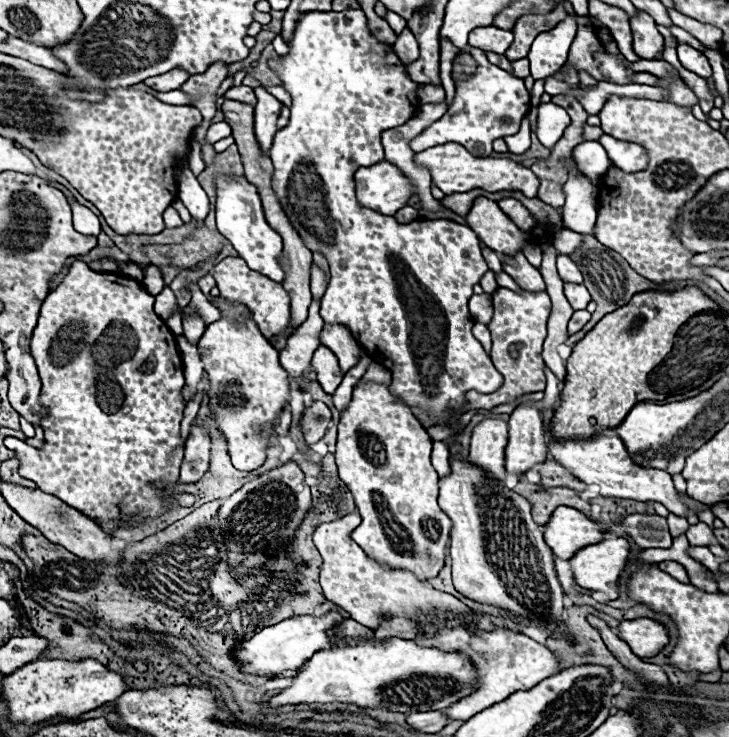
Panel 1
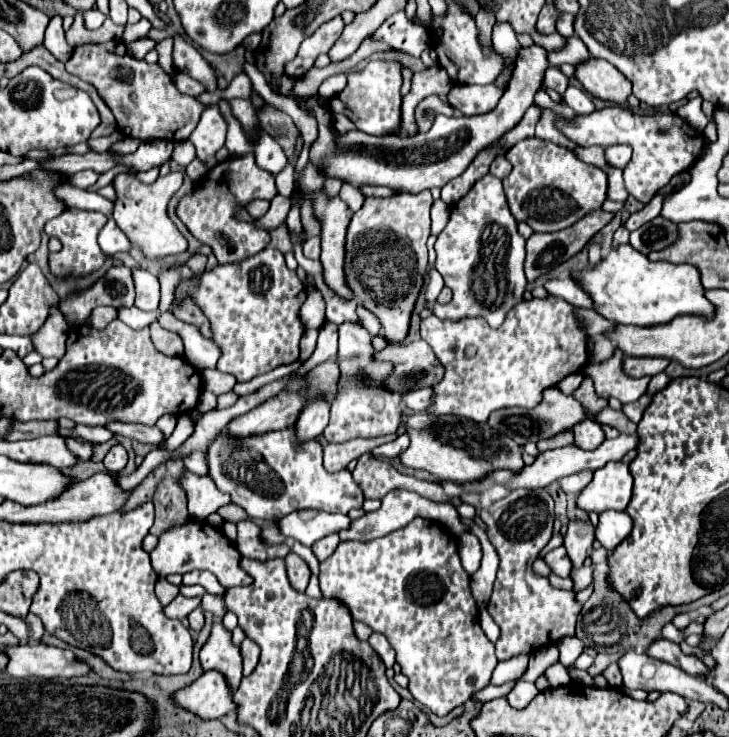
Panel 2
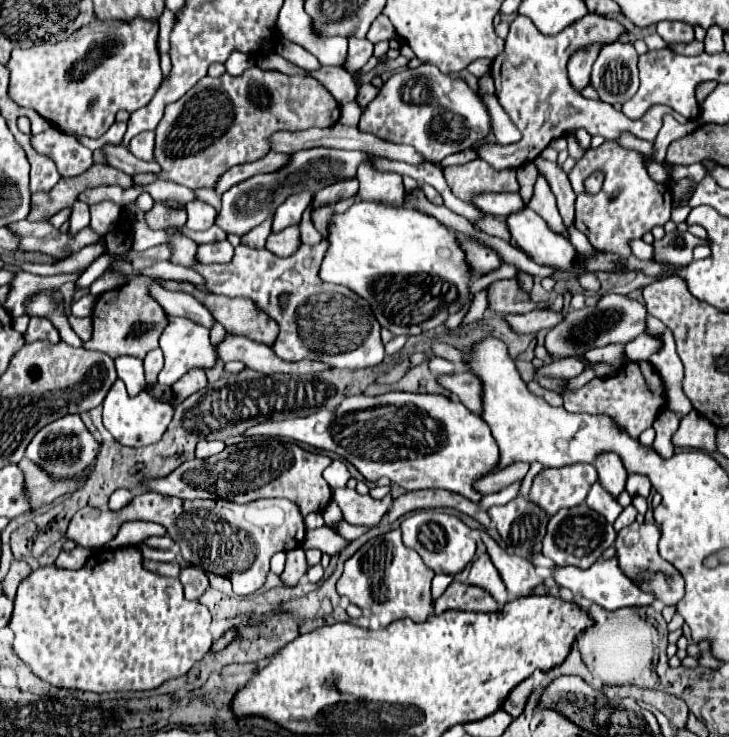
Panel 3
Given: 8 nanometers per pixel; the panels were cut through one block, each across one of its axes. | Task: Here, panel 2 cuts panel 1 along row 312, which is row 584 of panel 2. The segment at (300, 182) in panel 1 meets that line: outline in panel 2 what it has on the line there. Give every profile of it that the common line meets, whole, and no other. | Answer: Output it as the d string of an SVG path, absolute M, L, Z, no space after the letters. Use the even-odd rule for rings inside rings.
M416 518L406 528L400 528L396 532L390 532L390 534L386 534L382 538L376 538L376 540L370 540L370 542L340 542L336 552L332 554L332 558L328 558L326 562L320 564L320 588L322 588L324 598L336 598L336 600L344 602L350 608L350 614L352 614L354 620L360 620L360 622L368 624L374 632L384 634L392 642L392 648L396 650L396 662L402 666L402 674L408 676L408 680L410 680L408 688L410 688L412 696L420 704L424 704L432 714L436 714L436 716L450 714L454 708L458 708L458 706L466 704L468 700L472 700L478 690L482 690L490 684L492 672L498 664L496 654L494 654L494 644L486 638L486 634L482 632L482 628L478 624L478 608L476 608L476 602L474 602L472 592L470 592L470 576L462 568L456 538L452 534L444 532L440 524L428 522L424 518Z

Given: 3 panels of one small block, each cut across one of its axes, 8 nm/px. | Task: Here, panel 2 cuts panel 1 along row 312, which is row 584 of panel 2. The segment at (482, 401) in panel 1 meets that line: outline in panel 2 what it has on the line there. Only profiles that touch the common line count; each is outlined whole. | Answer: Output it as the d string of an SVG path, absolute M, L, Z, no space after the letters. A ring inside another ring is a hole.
M512 490L488 510L480 510L480 518L486 524L486 534L500 558L494 592L488 604L488 612L502 632L500 640L496 642L496 658L500 662L510 660L522 652L534 652L542 646L554 644L564 636L574 636L576 618L580 614L574 592L552 588L548 578L538 576L532 570L534 560L538 560L542 548L552 538L554 500L548 490Z

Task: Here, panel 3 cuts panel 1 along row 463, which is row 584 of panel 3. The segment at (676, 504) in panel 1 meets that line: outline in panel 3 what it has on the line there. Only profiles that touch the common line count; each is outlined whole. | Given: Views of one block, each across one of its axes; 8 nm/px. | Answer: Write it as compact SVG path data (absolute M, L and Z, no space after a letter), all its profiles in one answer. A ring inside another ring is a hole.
M616 558L600 560L600 562L596 562L596 566L590 566L588 570L580 570L576 566L558 566L554 570L554 580L556 580L558 586L568 588L574 596L588 598L588 600L592 600L594 604L598 604L606 610L618 610L618 608L624 608L624 606L644 606L644 604L654 602L652 594L638 590L638 586L620 572Z

